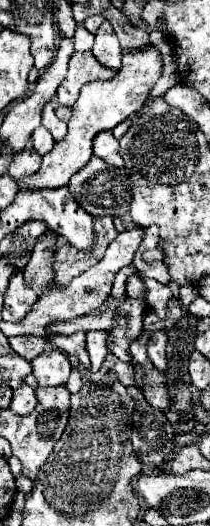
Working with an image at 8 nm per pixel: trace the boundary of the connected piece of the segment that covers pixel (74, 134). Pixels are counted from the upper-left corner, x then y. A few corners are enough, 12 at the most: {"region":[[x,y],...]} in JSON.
{"region":[[155,47],[123,53],[115,79],[83,85],[65,139],[19,191],[65,187],[95,135],[141,109],[161,75]]}

